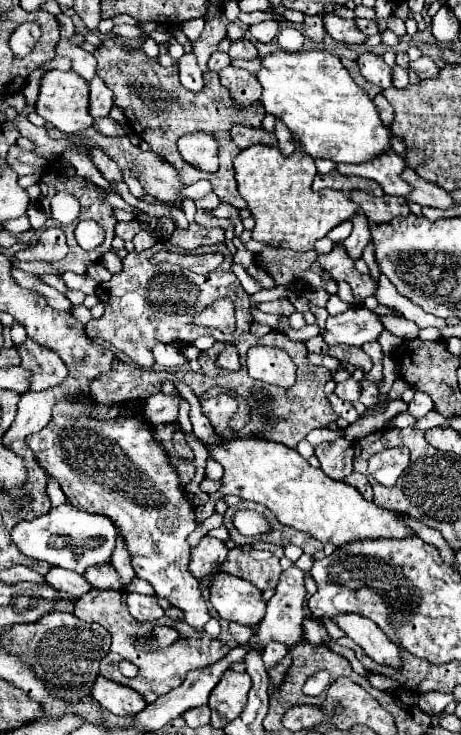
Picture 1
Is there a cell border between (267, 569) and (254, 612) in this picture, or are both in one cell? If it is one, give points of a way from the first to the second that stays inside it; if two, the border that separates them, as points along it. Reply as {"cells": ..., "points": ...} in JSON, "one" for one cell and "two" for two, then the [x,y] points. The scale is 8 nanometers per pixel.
{"cells":"two","points":[[219,571],[227,572],[232,576],[242,578],[242,580],[247,580],[248,582],[251,582],[255,587],[258,587],[262,591]]}

